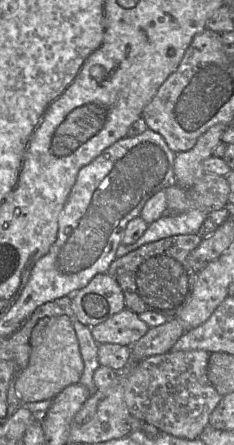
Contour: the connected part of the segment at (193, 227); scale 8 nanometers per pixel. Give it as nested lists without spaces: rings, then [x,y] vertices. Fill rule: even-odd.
[[[189,210],[178,215],[165,213],[161,218],[148,225],[137,240],[137,248],[144,244],[175,235],[197,234],[207,214],[199,210]]]

